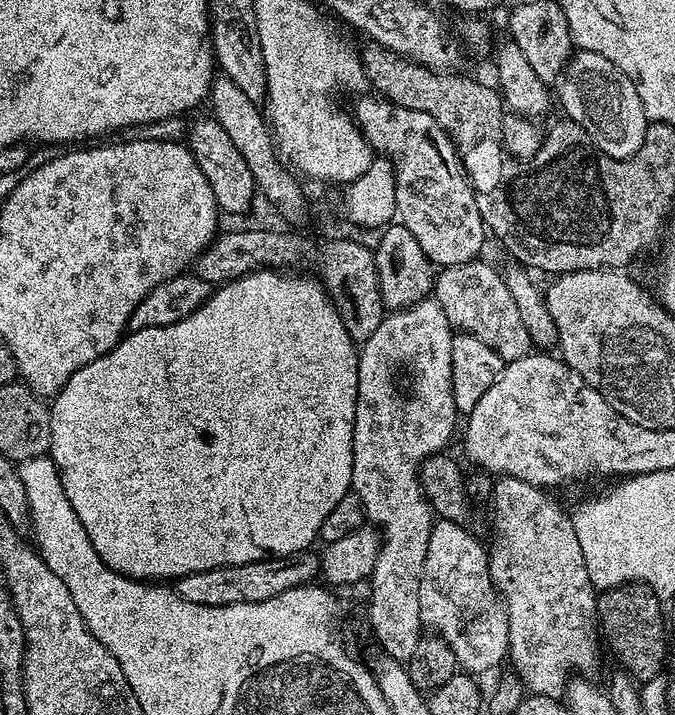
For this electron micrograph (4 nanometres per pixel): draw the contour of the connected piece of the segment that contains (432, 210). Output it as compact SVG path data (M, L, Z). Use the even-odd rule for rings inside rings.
M364 96L357 102L354 119L369 146L391 160L396 169L396 216L399 223L404 224L406 230L414 234L414 238L418 238L422 254L426 254L433 266L449 268L477 259L484 248L486 229L482 214L478 212L476 191L472 189L472 182L464 171L455 140L448 135L445 128L434 122L434 118L430 118L430 114L422 114L422 110L399 108L389 100L372 96Z

